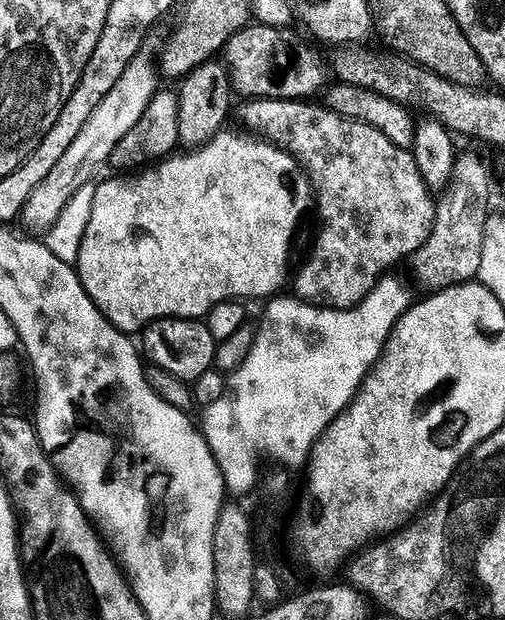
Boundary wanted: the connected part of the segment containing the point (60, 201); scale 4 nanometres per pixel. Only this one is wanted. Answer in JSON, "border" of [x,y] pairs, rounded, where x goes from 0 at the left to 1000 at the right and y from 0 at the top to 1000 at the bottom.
{"border":[[[273,90],[257,103],[255,132],[259,129],[259,139],[238,135],[212,152],[204,165],[188,174],[168,203],[160,206],[156,219],[149,223],[149,229],[129,245],[129,252],[117,258],[117,265],[65,306],[65,313],[61,313],[38,350],[51,373],[65,377],[81,377],[107,363],[158,295],[160,274],[170,266],[188,268],[204,261],[206,265],[214,263],[238,226],[248,223],[248,216],[271,200],[289,174],[293,174],[293,169],[315,145],[315,137],[311,137],[311,119],[315,121],[315,116],[311,110],[307,113],[301,100],[287,92]]]}

